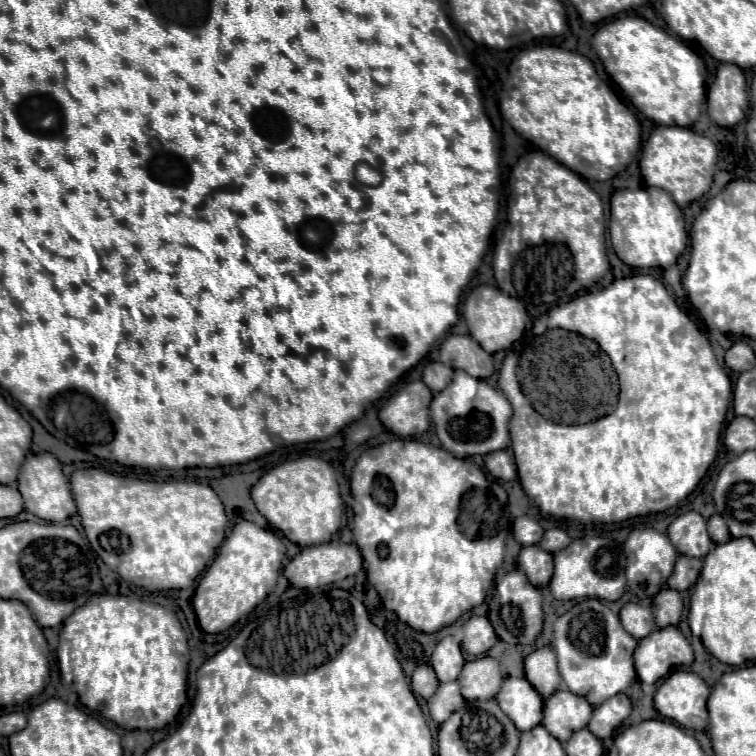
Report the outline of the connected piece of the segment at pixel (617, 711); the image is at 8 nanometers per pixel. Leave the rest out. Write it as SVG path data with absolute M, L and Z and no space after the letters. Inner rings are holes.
M620 692L616 696L608 698L602 706L594 708L588 728L592 734L598 734L598 738L612 736L616 732L616 728L620 728L620 724L630 716L630 712L632 712L630 696Z

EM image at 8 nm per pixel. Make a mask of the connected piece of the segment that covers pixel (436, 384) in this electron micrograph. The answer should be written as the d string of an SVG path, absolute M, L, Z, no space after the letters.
M428 362L422 374L422 380L432 392L440 392L448 386L448 382L452 380L452 374L454 374L452 366L446 366L442 362Z

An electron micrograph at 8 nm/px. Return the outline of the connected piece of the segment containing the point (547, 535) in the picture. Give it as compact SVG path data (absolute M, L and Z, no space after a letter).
M552 528L544 532L540 548L546 552L558 552L562 550L562 546L568 546L568 544L570 544L570 536L562 528Z

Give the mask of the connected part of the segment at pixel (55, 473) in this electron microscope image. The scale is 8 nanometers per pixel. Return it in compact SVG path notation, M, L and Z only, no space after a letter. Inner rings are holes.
M48 452L28 454L18 474L18 490L24 498L24 508L46 522L58 524L76 512L76 504L74 504L74 498L68 486L68 478L64 476L60 462L56 460L54 454L48 454Z

